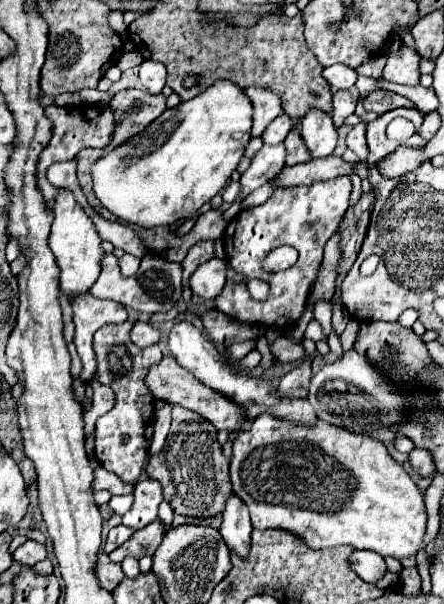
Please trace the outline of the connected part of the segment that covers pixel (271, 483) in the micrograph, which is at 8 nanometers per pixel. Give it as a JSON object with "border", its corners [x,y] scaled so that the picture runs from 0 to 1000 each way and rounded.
{"border":[[[606,684],[552,704],[520,753],[520,813],[561,839],[574,876],[637,876],[678,889],[696,909],[791,902],[890,925],[939,919],[962,866],[953,820],[912,776],[872,750],[867,737],[831,720],[786,717],[732,697],[714,704],[664,704]]]}

